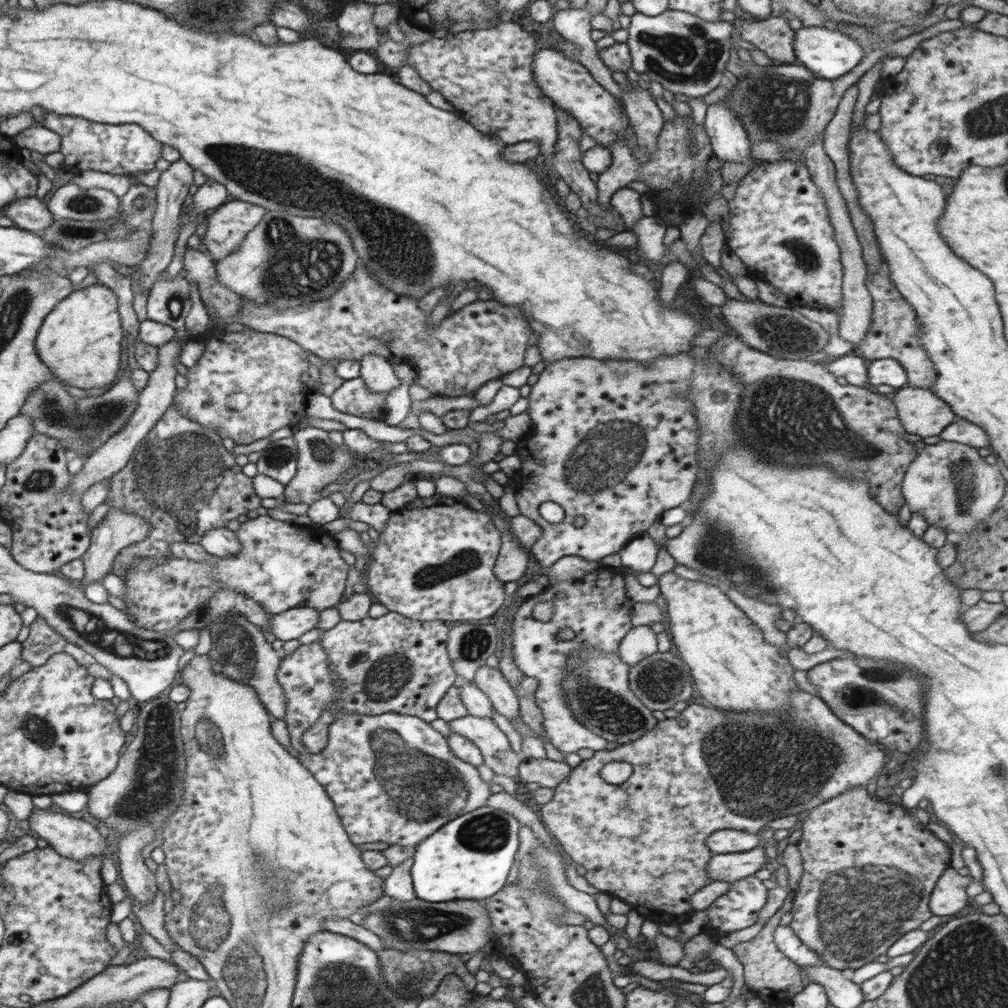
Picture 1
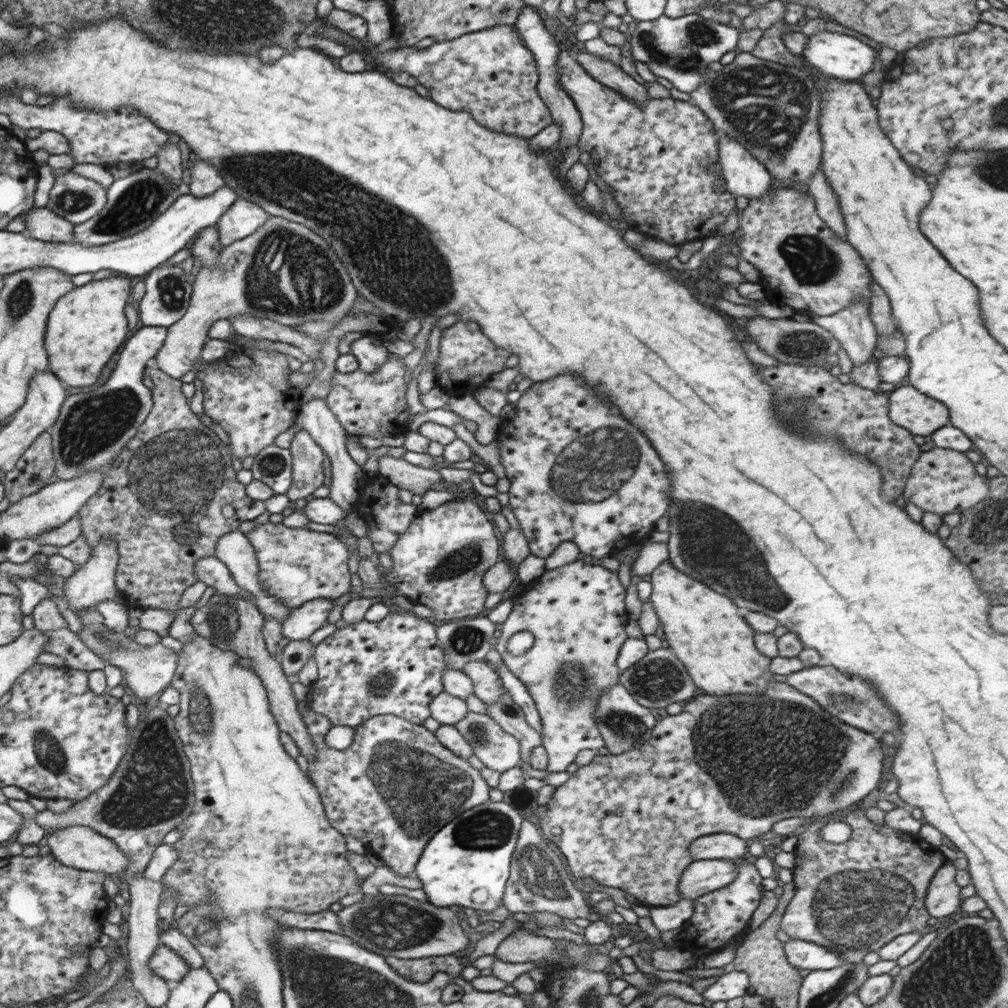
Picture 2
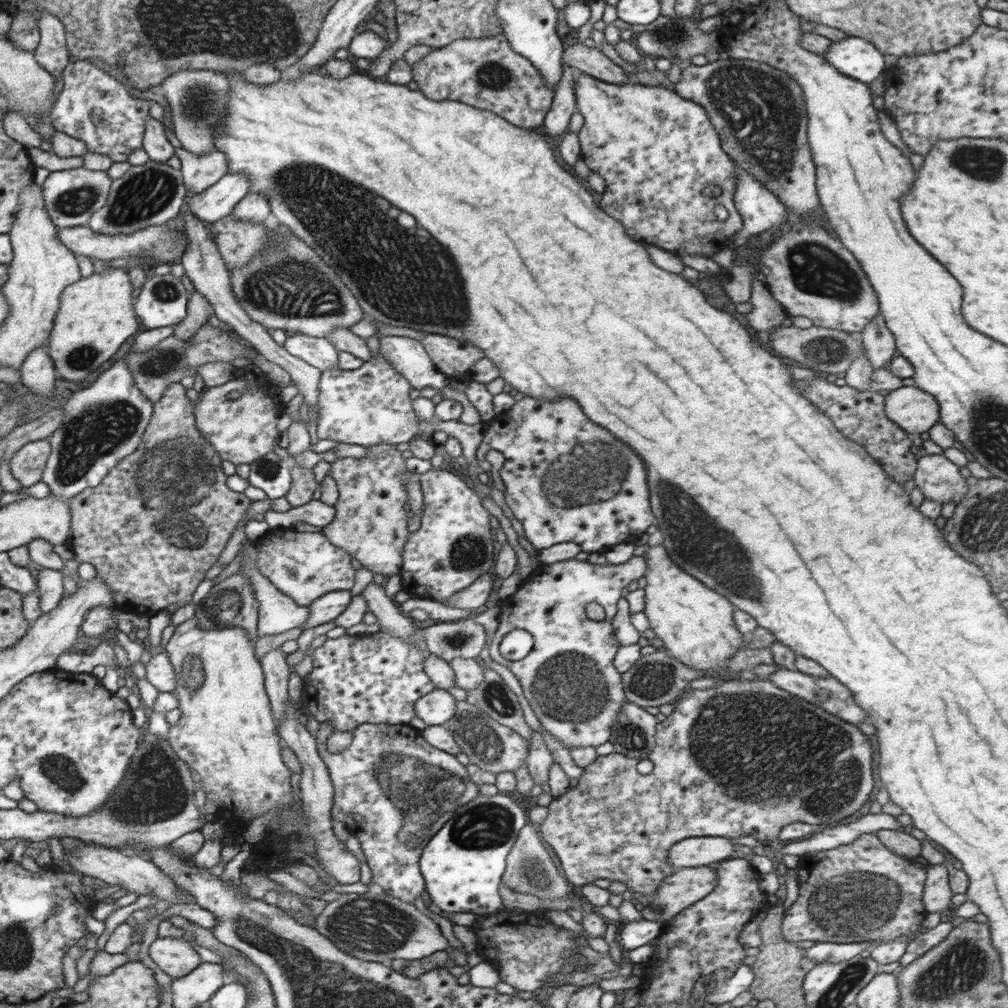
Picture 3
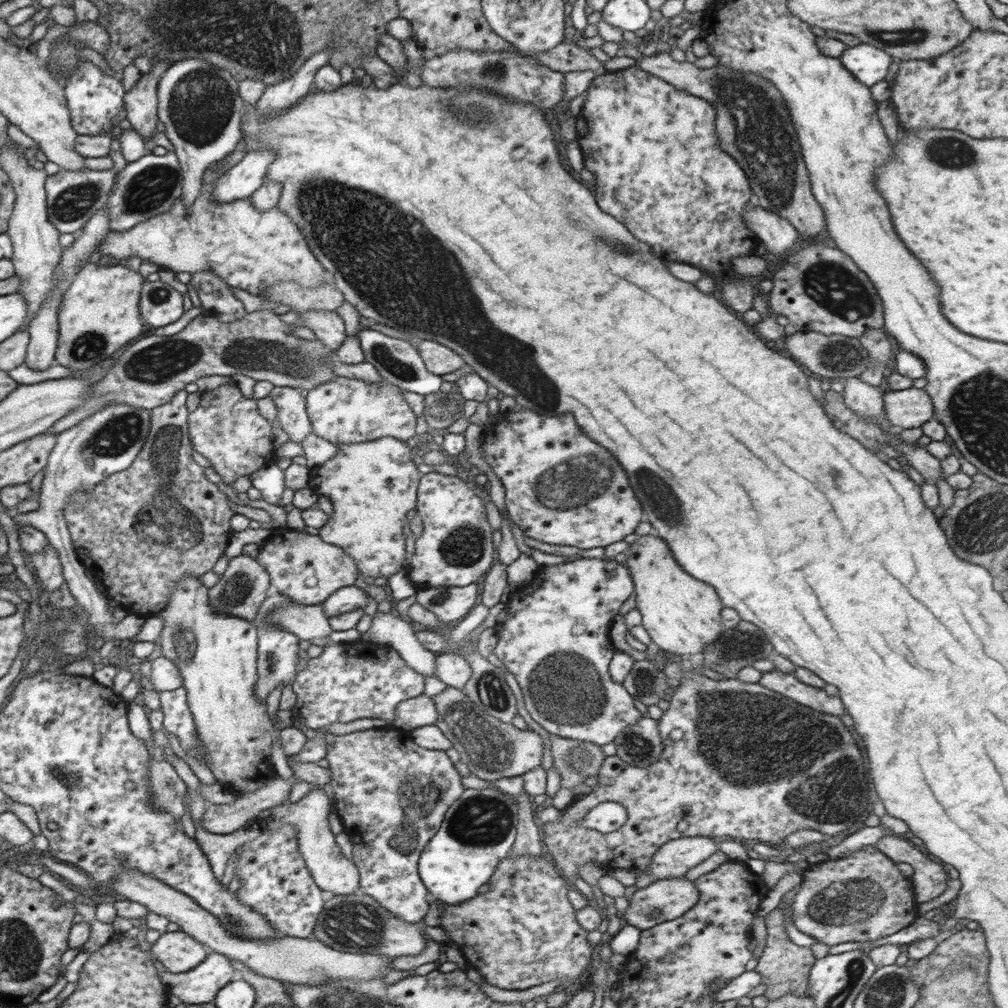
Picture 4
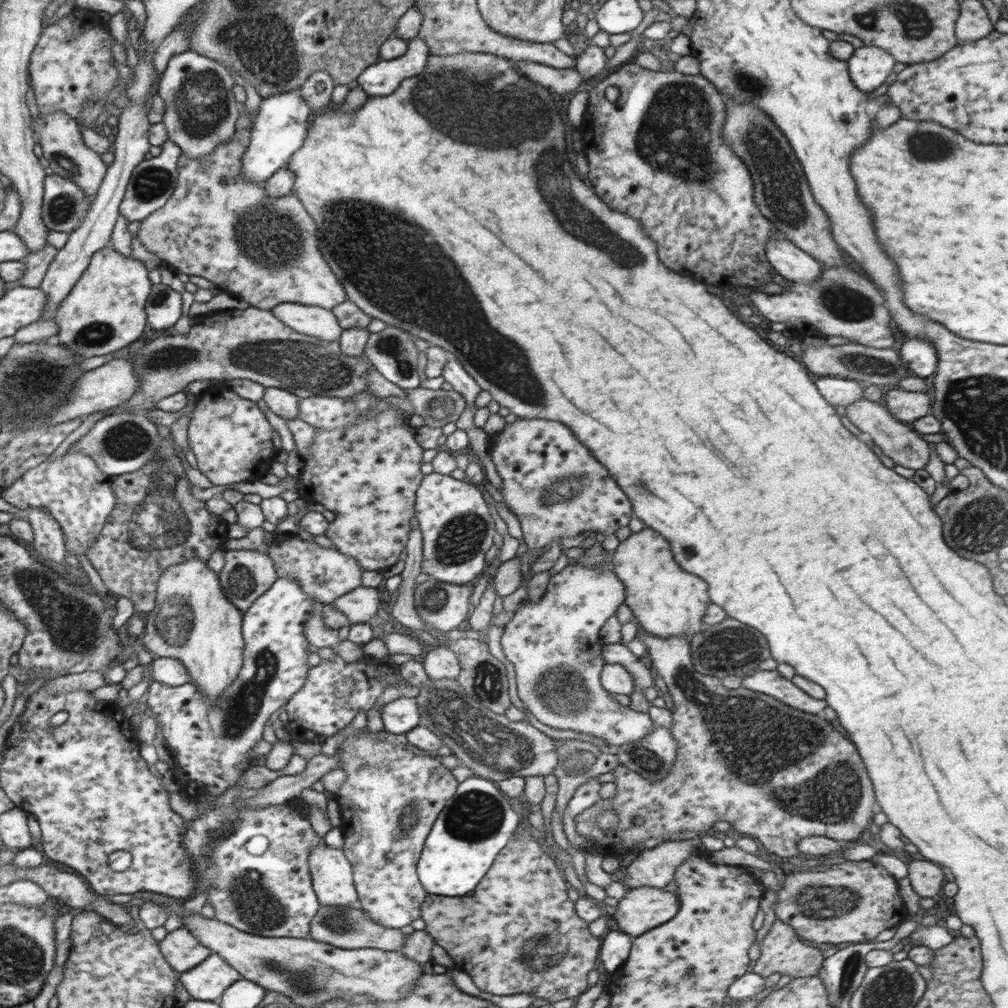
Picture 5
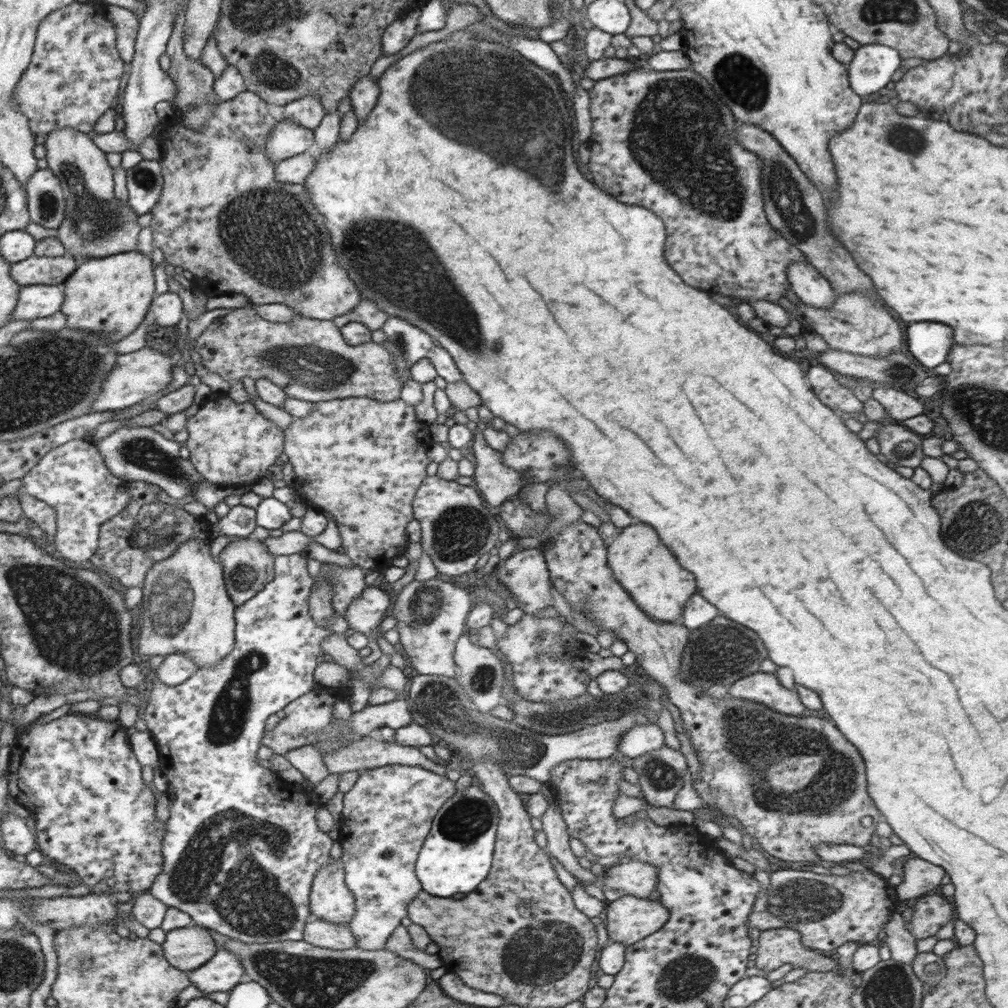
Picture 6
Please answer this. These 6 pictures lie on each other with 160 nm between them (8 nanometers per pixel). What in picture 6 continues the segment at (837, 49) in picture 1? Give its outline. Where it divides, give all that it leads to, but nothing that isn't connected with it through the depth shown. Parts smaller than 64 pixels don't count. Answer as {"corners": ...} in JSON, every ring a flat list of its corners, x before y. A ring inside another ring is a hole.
{"corners":[[882,43,862,45,847,66,851,89,858,96,882,90,900,67,901,59,896,49]]}

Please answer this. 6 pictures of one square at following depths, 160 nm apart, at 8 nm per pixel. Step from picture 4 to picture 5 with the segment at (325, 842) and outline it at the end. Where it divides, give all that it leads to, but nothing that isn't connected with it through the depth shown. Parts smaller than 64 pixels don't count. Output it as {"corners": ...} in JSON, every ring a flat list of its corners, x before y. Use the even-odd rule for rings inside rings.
{"corners":[[319,844,310,853,308,864,318,903,324,906,351,906,358,903,353,866,342,848]]}

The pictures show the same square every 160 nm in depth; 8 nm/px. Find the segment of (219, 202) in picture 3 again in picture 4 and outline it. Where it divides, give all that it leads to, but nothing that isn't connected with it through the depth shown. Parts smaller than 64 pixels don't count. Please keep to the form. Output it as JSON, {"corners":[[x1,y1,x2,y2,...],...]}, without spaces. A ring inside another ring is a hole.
{"corners":[[270,150,247,152,243,160,218,179,210,200,230,204,248,199,266,181,268,167,273,165,276,154]]}

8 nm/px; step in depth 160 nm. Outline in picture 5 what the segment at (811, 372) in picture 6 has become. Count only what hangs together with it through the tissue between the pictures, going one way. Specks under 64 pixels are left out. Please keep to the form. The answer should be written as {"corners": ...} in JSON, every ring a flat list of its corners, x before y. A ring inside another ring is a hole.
{"corners":[[816,376,814,381,820,394,836,407,848,407,863,397,859,381,831,376]]}

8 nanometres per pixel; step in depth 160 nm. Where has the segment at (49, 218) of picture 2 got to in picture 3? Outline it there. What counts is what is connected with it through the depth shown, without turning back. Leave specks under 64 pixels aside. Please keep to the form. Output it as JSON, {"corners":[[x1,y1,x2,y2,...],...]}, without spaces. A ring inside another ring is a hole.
{"corners":[[88,224,84,226,69,226,59,230,59,237,74,253,84,256,89,256,93,260,116,260,116,258,126,258,130,261,134,256,147,252,153,260,174,264,178,262,181,256,185,253,187,246,187,238,184,235,179,237,172,229,170,224,147,226,142,230,130,234,115,234,107,235,94,232]]}

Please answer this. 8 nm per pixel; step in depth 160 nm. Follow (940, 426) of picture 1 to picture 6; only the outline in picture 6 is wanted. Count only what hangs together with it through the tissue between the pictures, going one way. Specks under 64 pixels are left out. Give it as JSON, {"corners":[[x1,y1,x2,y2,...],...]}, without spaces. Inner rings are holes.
{"corners":[[874,385,871,397,885,408,890,421,900,422,924,413,923,399,895,388]]}

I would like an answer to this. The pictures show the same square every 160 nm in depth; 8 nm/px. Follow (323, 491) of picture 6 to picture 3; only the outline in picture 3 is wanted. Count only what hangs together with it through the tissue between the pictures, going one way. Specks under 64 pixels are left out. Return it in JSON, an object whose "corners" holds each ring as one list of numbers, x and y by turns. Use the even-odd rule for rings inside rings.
{"corners":[[382,443,367,447,367,453,360,458,340,458,331,464,330,476,338,487,338,499,335,505,335,517,321,532,334,545,343,548,351,558,356,558,364,568,385,578,399,574,402,566,402,551,409,537,408,514,406,503,409,502,407,491,407,472,405,458,396,445]]}

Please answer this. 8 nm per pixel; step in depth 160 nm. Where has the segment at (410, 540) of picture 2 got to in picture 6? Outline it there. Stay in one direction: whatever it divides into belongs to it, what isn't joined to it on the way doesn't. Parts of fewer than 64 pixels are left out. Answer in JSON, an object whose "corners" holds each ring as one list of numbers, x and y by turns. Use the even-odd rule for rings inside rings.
{"corners":[[437,474,427,476,417,490,413,518,420,522,422,537,419,543,423,551,429,554,437,572,446,576,476,574,478,559,500,544,500,524,478,491,454,480,438,478]]}

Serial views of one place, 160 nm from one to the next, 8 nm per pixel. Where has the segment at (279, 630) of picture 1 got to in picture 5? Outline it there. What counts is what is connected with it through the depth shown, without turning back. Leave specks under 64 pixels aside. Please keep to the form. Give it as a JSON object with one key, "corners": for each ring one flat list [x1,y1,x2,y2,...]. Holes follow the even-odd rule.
{"corners":[[360,585,348,594,344,594,332,602,336,610,342,612,350,621,350,626,360,623,369,623,378,613,380,592,377,588,364,588]]}

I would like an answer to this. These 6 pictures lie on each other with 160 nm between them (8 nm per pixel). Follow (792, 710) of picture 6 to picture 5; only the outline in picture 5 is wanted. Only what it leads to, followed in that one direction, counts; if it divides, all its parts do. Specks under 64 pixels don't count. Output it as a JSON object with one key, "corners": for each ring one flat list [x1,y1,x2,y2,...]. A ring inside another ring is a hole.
{"corners":[[759,670,744,678,741,688,774,697,796,710,810,714,820,714,820,710,824,710,827,706,824,700,814,700,791,680,784,679,777,670]]}

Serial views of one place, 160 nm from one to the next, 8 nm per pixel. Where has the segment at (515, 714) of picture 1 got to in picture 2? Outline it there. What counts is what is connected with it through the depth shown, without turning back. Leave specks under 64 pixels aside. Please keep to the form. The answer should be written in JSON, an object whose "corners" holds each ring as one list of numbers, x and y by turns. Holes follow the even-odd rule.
{"corners":[[485,660,468,662,462,671,472,680,474,695,484,703,496,702,504,694,505,688,497,669]]}

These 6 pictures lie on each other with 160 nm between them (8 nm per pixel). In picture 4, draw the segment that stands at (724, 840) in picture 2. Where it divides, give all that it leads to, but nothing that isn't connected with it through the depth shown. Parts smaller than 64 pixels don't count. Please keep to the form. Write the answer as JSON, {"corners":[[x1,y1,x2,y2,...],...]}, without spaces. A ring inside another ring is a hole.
{"corners":[[704,835,683,836,665,842,653,854,652,860,646,864,647,874,636,874,639,879,635,886,642,889,657,880,685,876,690,868,698,866,718,850,720,850,718,843]]}

